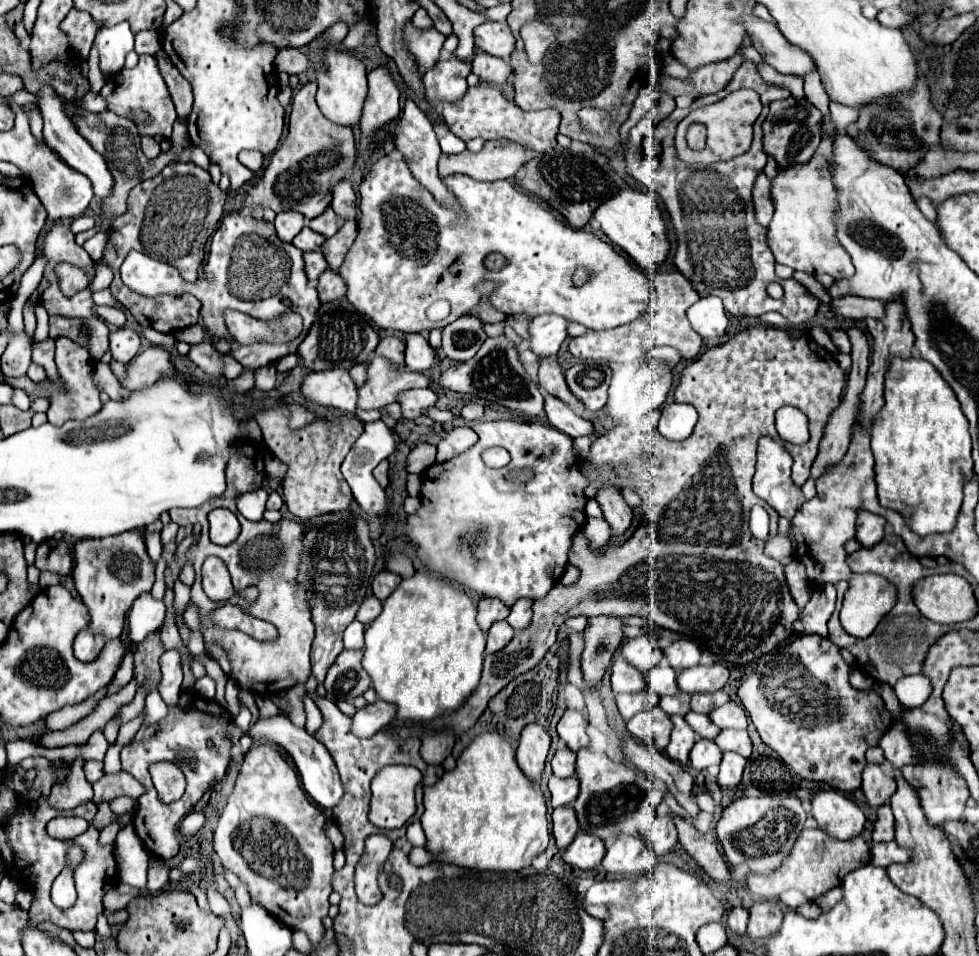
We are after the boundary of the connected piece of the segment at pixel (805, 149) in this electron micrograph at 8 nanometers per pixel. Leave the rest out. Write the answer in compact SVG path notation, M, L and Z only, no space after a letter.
M790 96L786 100L770 104L770 112L768 112L766 120L762 122L766 156L774 158L778 162L780 170L794 166L794 164L808 162L814 156L814 152L820 144L820 138L822 138L820 120L822 120L822 114L808 100L794 100Z

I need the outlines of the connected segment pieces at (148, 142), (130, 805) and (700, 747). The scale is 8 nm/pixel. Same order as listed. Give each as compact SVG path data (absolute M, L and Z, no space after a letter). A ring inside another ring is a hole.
M144 136L144 138L142 138L142 152L144 152L148 158L156 158L156 156L160 154L160 144L158 144L154 138Z
M114 798L114 800L110 802L110 808L112 808L116 814L134 812L134 808L136 808L136 800L132 800L132 798Z
M700 738L690 752L690 766L698 772L712 766L712 764L720 764L720 760L722 760L722 752L714 744L714 740Z

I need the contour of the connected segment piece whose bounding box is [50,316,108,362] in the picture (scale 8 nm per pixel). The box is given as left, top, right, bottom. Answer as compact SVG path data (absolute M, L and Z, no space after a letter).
M54 316L50 318L50 338L56 336L66 336L76 344L88 348L96 362L108 350L108 326L98 316L90 316L82 320Z

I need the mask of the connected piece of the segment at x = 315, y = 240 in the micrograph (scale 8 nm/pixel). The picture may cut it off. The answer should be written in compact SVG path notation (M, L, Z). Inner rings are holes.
M304 226L304 228L294 236L292 244L294 244L296 248L300 248L302 252L310 252L310 250L318 250L324 240L326 240L326 238L324 238L322 234L316 234L316 232L312 232L308 226Z

